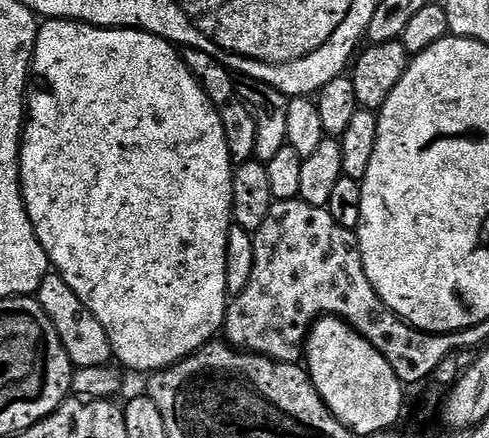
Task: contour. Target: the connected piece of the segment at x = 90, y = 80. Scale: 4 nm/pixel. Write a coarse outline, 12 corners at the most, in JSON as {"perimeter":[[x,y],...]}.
{"perimeter":[[46,19],[21,197],[152,374],[222,331],[235,165],[181,52]]}

